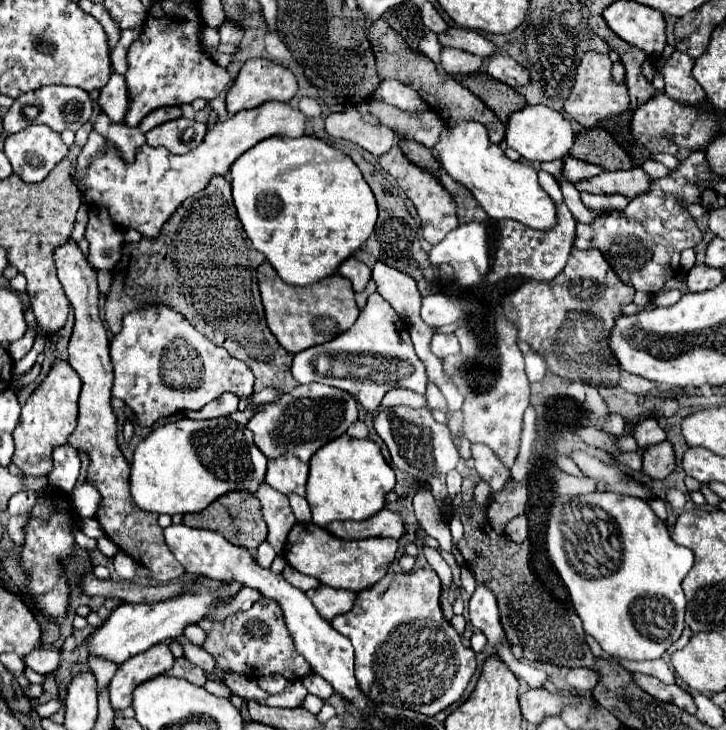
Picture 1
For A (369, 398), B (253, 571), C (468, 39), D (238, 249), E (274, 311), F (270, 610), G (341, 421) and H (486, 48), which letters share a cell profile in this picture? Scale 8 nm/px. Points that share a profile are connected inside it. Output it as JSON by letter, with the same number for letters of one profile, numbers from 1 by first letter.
{"A":1,"B":2,"C":3,"D":4,"E":5,"F":6,"G":7,"H":3}

